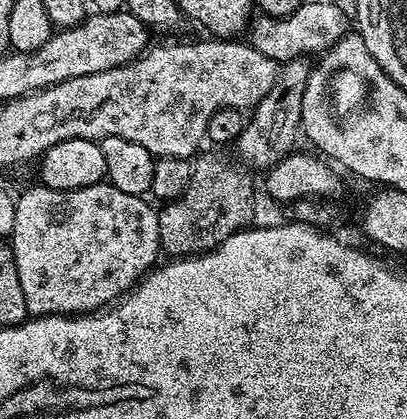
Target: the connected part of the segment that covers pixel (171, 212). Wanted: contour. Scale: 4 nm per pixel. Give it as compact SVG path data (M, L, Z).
M203 152L193 158L192 179L184 191L175 201L167 201L157 210L158 226L160 227L161 252L167 258L192 257L196 253L209 253L211 249L224 243L234 233L247 228L254 217L254 181L251 170L243 167L237 160L229 161L221 157L221 152Z

